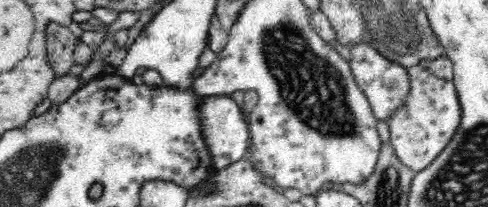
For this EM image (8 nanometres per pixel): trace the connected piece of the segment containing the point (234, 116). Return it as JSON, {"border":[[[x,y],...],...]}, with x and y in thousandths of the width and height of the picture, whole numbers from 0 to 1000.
{"border":[[[408,459],[404,565],[418,700],[430,739],[443,821],[488,783],[504,744],[512,676],[506,546],[492,522],[473,459]]]}

